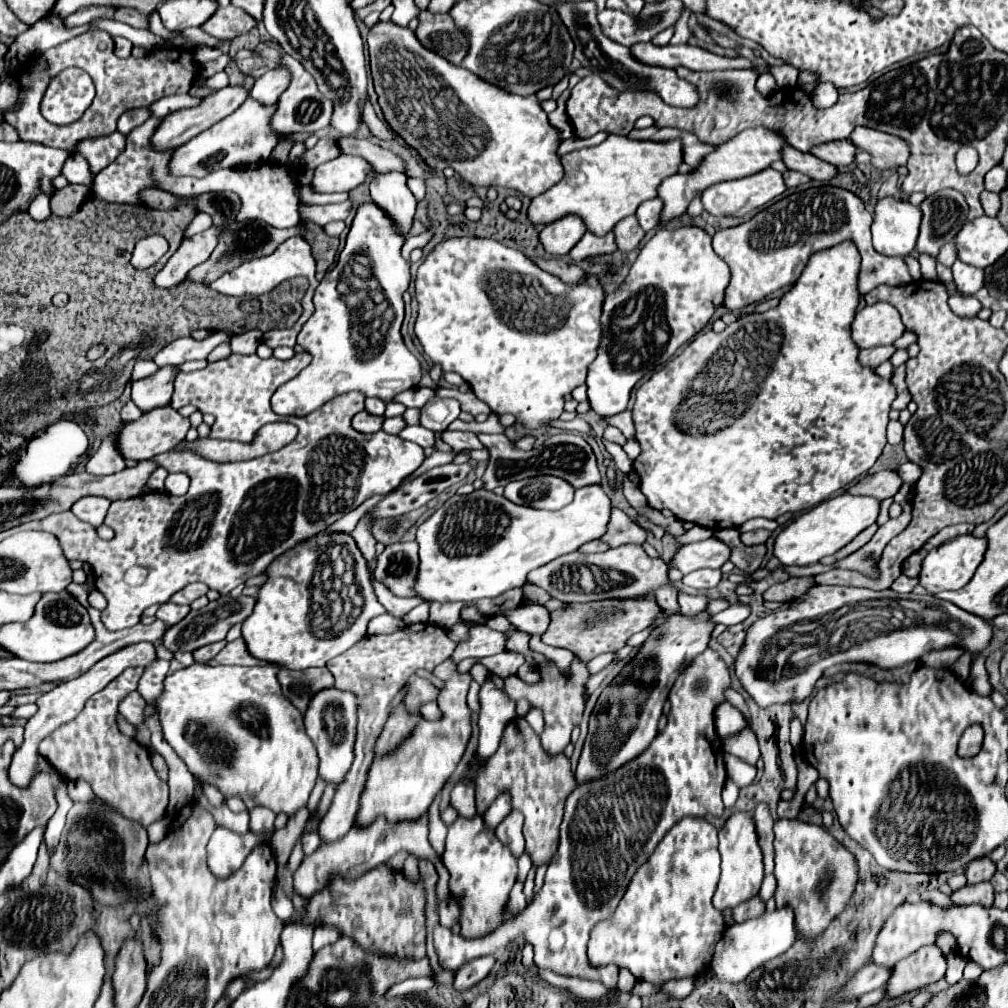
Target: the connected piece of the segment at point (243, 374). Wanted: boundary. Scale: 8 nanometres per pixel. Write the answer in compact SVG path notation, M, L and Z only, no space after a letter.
M307 352L295 354L291 360L261 360L257 354L231 354L223 360L209 362L203 370L189 374L181 372L175 380L175 392L170 406L178 410L184 405L191 404L201 412L213 414L215 426L211 428L209 438L249 443L261 426L281 420L281 416L271 410L269 398L281 384L289 382L289 378L295 378L295 372L301 372L301 368L305 368L307 364L311 364L311 356Z

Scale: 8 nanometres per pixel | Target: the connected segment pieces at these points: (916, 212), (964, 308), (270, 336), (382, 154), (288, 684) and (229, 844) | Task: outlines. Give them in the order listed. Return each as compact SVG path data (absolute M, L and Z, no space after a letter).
M879 198L875 204L871 234L873 246L885 256L907 256L919 234L921 210L909 200Z
M945 282L945 288L949 292L949 306L955 314L961 316L977 316L977 312L981 310L981 304L975 296L965 296L961 294L953 282Z
M295 322L293 328L287 328L287 330L269 330L263 334L263 342L269 346L269 348L277 348L277 346L289 346L293 348L295 346L295 338L301 330L305 322Z
M341 136L339 142L341 142L341 152L365 158L373 166L375 172L381 172L381 174L403 172L403 174L407 174L403 158L399 158L397 154L393 154L389 150L383 150L381 146L377 146L369 140L359 140L353 136Z
M309 668L309 670L279 670L277 674L283 696L303 714L309 706L313 694L333 686L333 674L327 668Z
M217 828L207 844L207 866L209 870L217 876L217 878L227 878L229 874L233 874L247 858L247 854L261 842L271 842L273 838L273 832L269 834L263 834L263 836L257 836L257 834L237 834L237 832L231 832L231 830L225 830L225 828Z

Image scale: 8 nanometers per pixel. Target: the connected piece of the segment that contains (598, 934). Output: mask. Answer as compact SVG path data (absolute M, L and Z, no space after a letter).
M683 818L681 822L677 822L677 826L673 826L673 830L669 830L669 834L659 842L657 850L649 856L649 860L645 862L645 866L641 866L637 870L637 874L633 876L623 900L619 902L615 914L605 920L605 922L597 922L597 926L591 930L591 938L589 938L589 946L587 946L587 958L589 958L589 964L593 968L599 968L599 966L607 966L607 964L615 964L619 968L627 968L637 980L645 980L645 982L653 982L653 984L663 984L663 982L669 982L669 980L679 980L679 978L693 978L693 976L699 976L705 968L709 968L709 962L713 958L713 948L715 944L721 940L721 934L725 932L725 922L723 922L723 916L719 910L713 908L711 904L711 898L713 898L713 892L715 892L715 886L719 882L719 850L717 850L717 830L711 822L707 822L705 818Z

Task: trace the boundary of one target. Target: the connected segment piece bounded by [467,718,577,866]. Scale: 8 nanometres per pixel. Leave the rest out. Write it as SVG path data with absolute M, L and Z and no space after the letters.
M515 718L513 722L507 724L499 750L493 754L493 758L489 758L487 764L481 764L481 766L477 766L473 760L471 766L467 768L467 774L471 772L475 772L477 812L485 814L489 804L501 792L509 792L513 808L525 816L525 824L523 824L523 834L527 840L525 850L531 856L531 862L535 866L549 864L551 856L557 850L559 824L561 824L565 798L569 796L569 790L573 790L573 786L577 784L571 772L569 758L565 754L559 754L559 756L545 754L545 750L541 750L539 736L533 732L527 720Z

